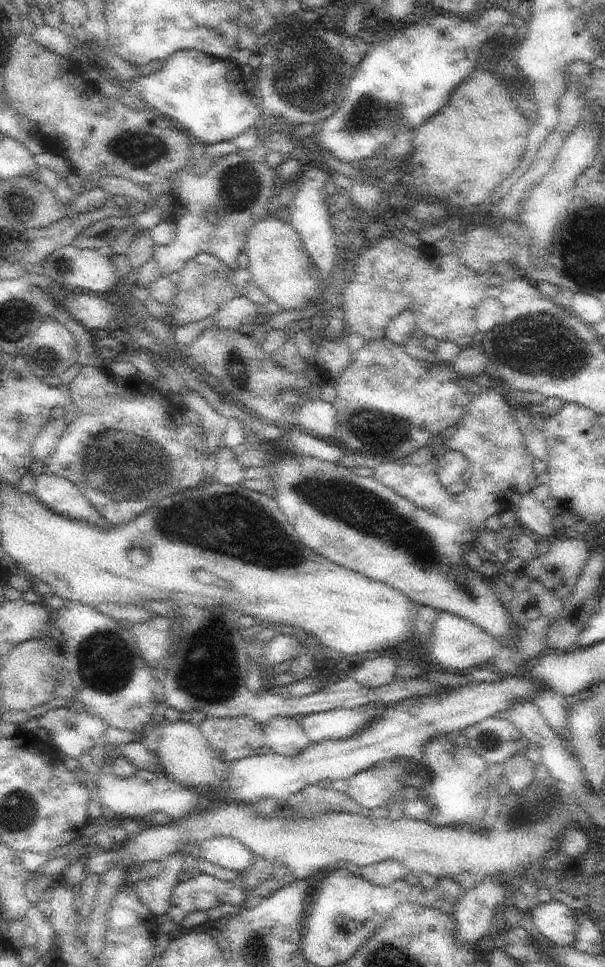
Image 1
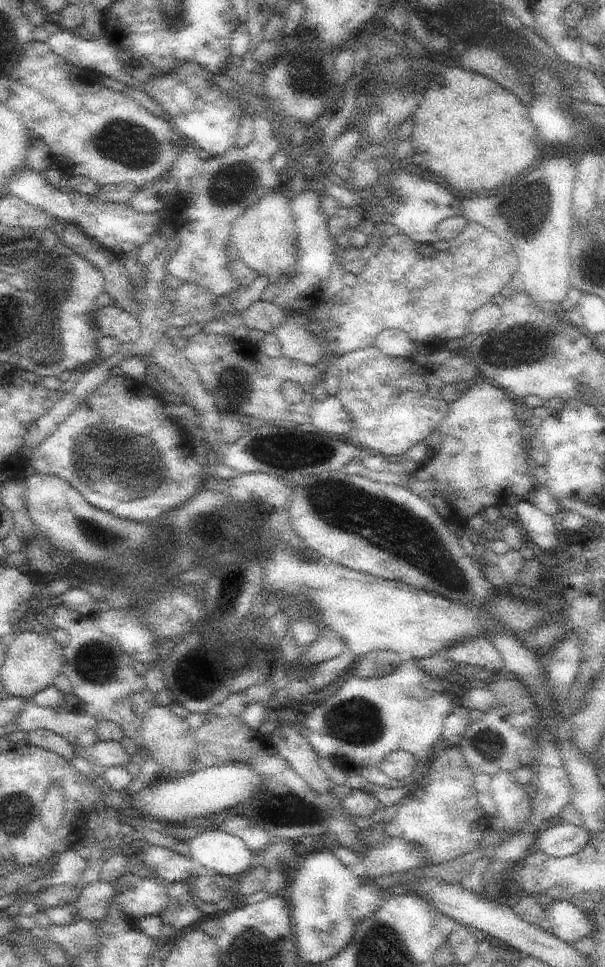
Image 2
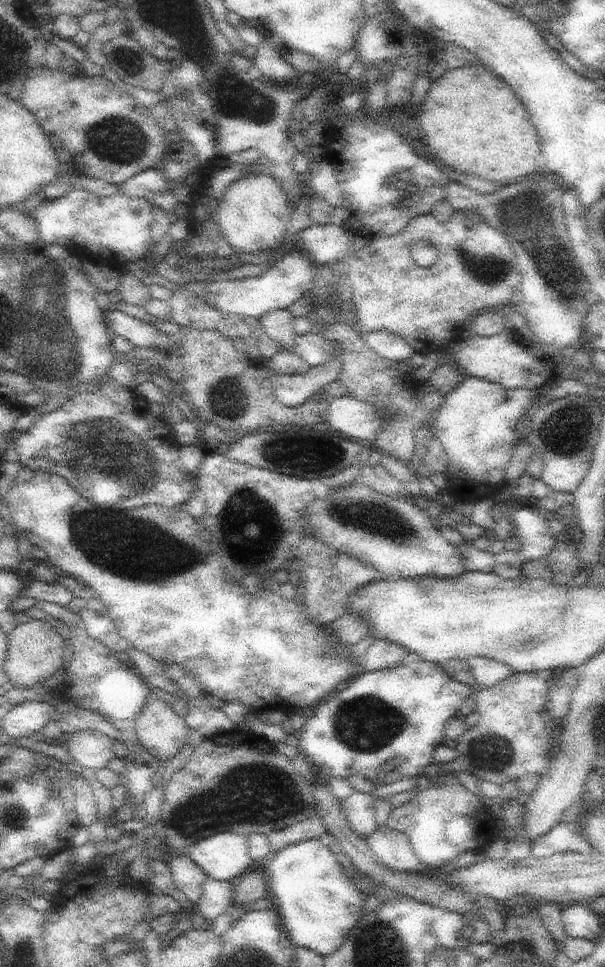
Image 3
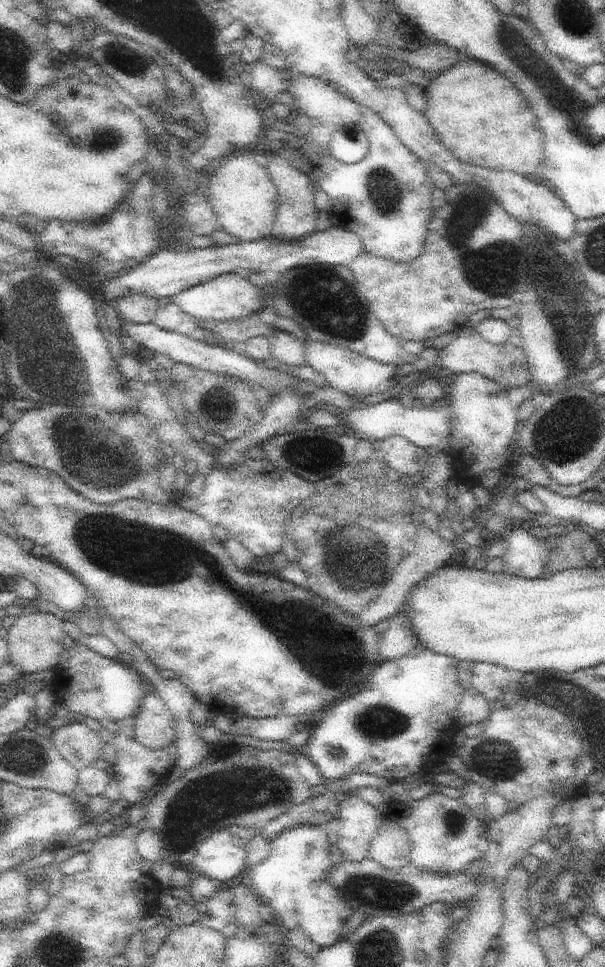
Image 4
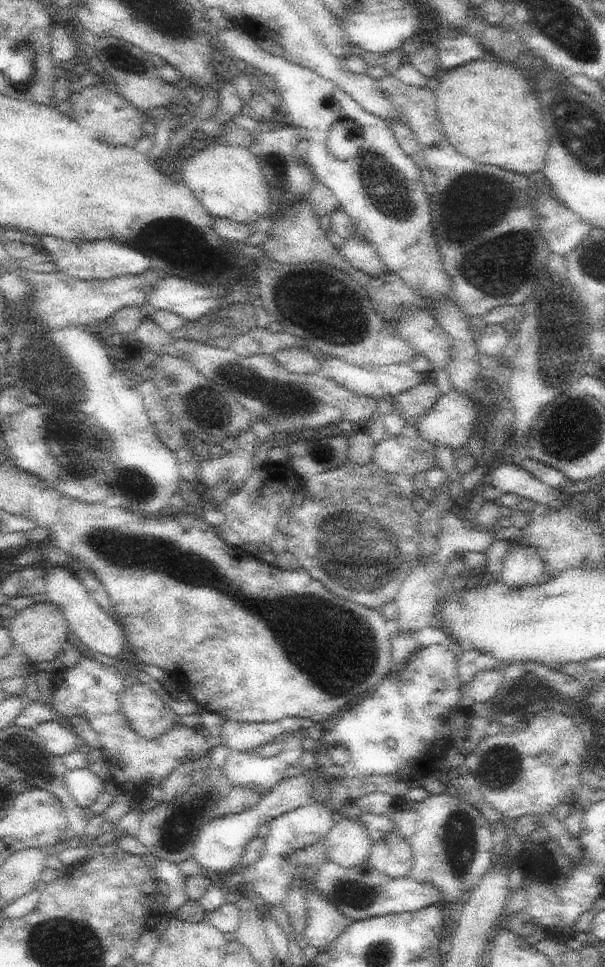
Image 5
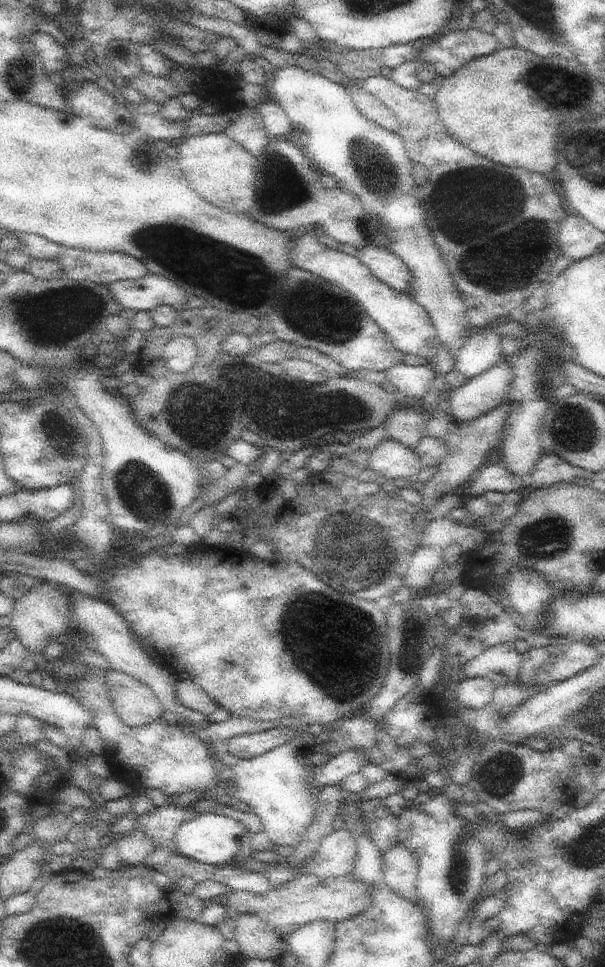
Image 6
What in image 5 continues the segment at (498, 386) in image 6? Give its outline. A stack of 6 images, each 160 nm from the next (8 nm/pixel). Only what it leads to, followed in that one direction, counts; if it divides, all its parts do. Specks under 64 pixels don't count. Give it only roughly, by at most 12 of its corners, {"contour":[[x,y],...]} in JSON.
{"contour":[[456,389],[411,422],[419,437],[453,452],[468,445],[477,410]]}

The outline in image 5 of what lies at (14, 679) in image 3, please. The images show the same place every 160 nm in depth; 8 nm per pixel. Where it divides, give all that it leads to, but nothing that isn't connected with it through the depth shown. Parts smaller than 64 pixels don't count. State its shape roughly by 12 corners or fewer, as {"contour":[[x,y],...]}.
{"contour":[[50,601],[17,612],[8,628],[32,665],[59,662],[70,632]]}

